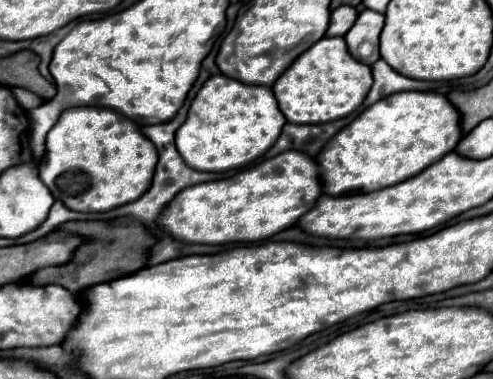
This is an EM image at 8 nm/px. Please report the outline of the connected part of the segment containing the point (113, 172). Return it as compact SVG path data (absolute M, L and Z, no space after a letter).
M76 106L62 110L46 136L42 182L52 196L76 212L108 212L138 200L152 182L158 162L154 144L126 116L110 108Z

